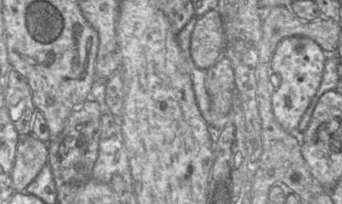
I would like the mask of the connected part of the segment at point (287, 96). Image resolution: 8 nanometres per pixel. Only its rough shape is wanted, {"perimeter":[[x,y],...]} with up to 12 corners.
{"perimeter":[[306,36],[278,43],[270,65],[277,122],[296,133],[326,52]]}

